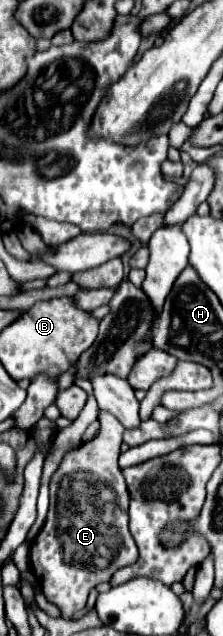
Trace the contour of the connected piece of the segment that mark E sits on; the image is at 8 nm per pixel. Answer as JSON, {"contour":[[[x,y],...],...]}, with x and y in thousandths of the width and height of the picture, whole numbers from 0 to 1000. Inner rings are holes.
{"contour":[[[466,645],[448,648],[439,660],[448,660],[448,679],[413,692],[395,692],[395,695],[359,698],[350,704],[332,704],[323,711],[305,711],[287,717],[269,736],[242,742],[242,748],[233,748],[233,805],[215,808],[206,824],[188,827],[179,840],[161,843],[161,849],[135,862],[143,899],[170,909],[206,943],[224,950],[260,953],[296,975],[314,975],[314,969],[332,962],[350,962],[386,953],[404,928],[422,921],[439,921],[448,915],[484,915],[529,893],[574,890],[619,877],[610,852],[574,833],[583,780],[574,780],[565,758],[556,758],[556,748],[529,733],[556,673],[502,651],[484,651]],[[466,761],[484,761],[493,767],[520,764],[520,770],[457,770]],[[368,777],[413,777],[413,780],[377,789]]]}

